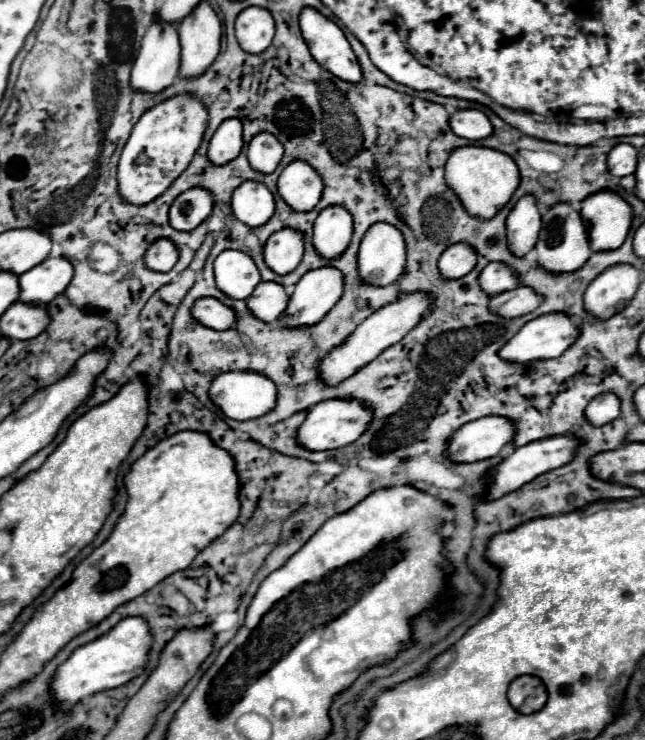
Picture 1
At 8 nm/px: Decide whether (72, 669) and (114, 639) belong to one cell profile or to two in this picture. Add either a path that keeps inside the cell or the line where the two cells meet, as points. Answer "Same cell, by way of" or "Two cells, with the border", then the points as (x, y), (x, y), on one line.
Same cell, by way of (93, 658)

